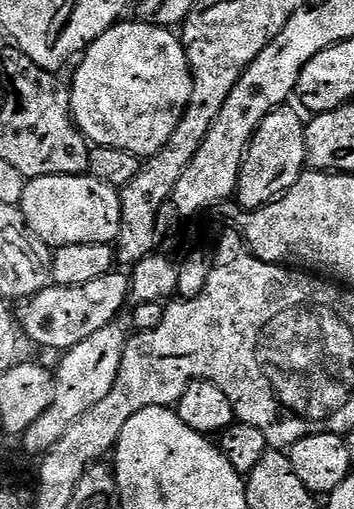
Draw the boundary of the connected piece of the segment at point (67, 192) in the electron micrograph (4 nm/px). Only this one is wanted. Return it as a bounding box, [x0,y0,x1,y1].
[19,175,121,250]

